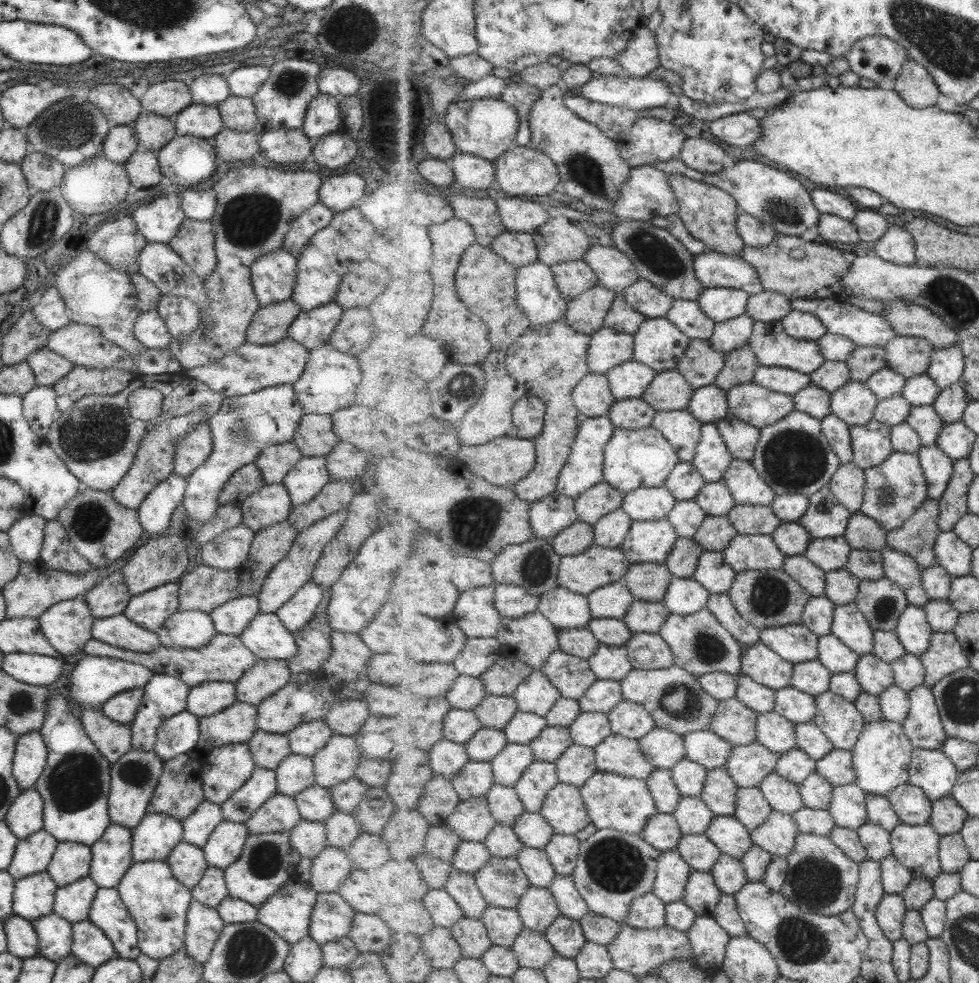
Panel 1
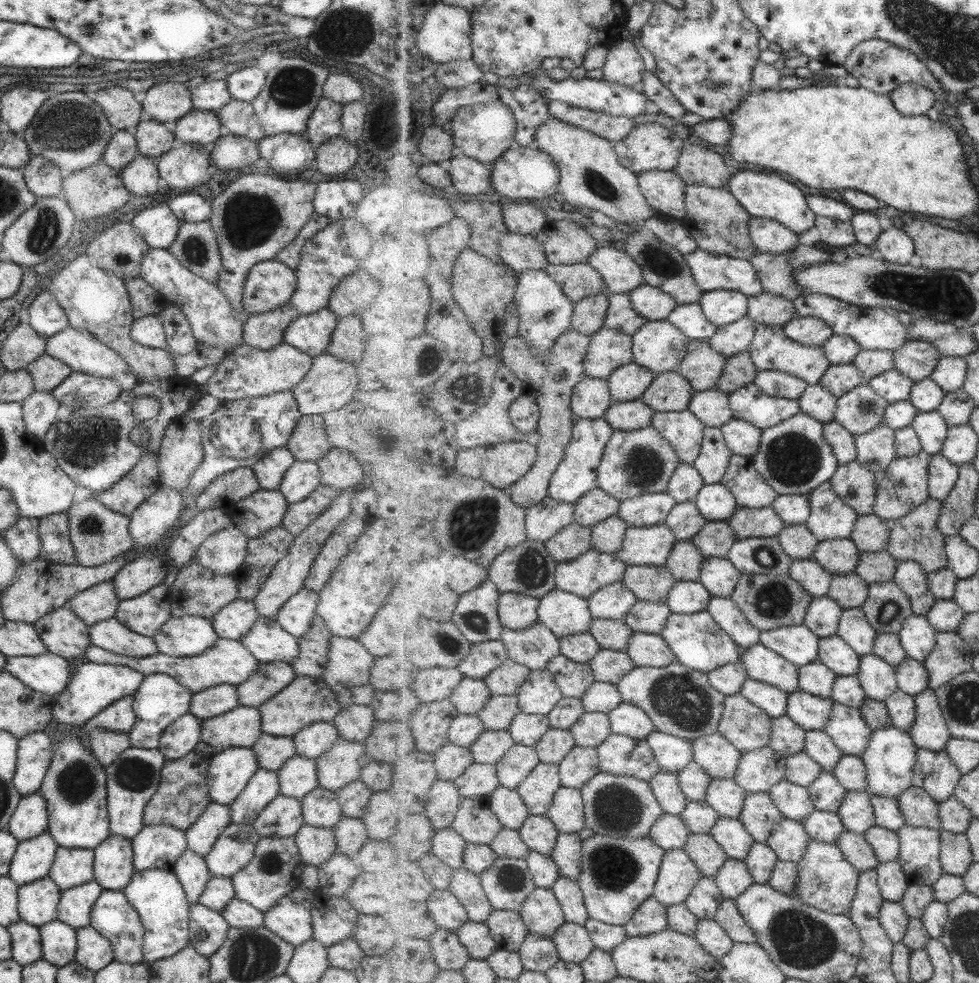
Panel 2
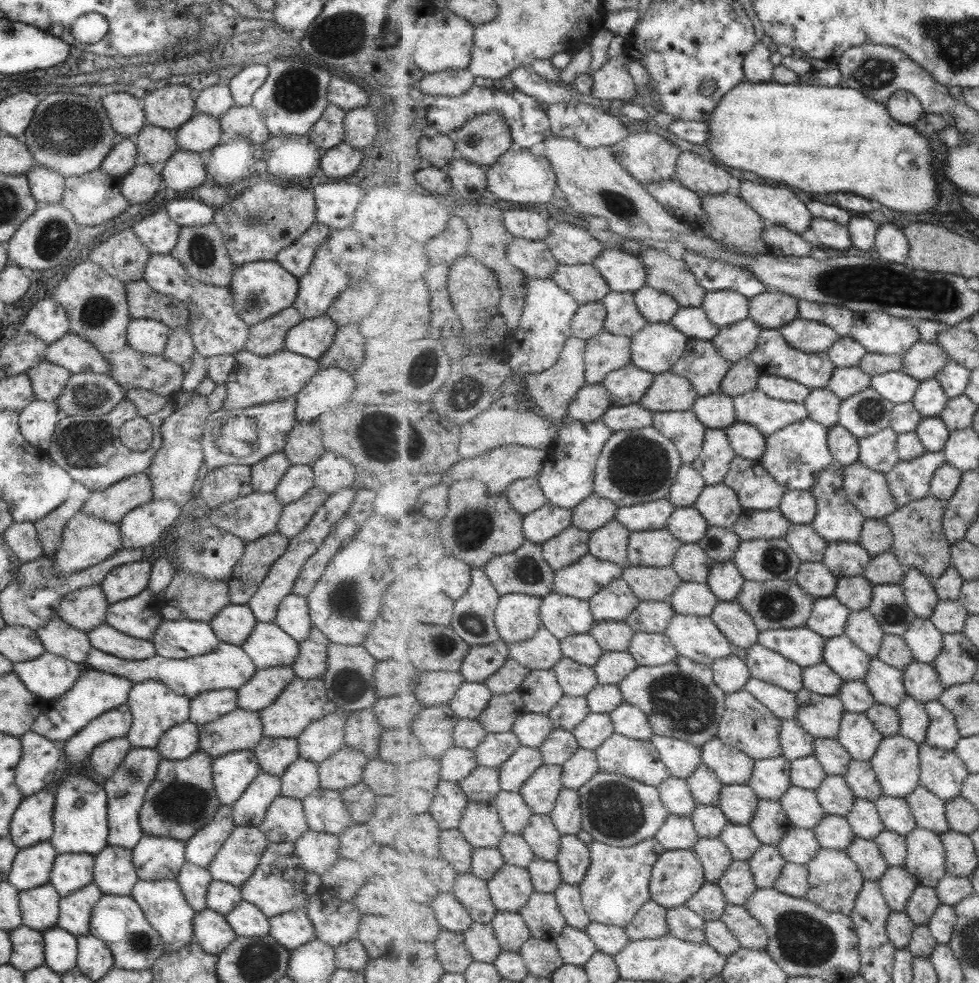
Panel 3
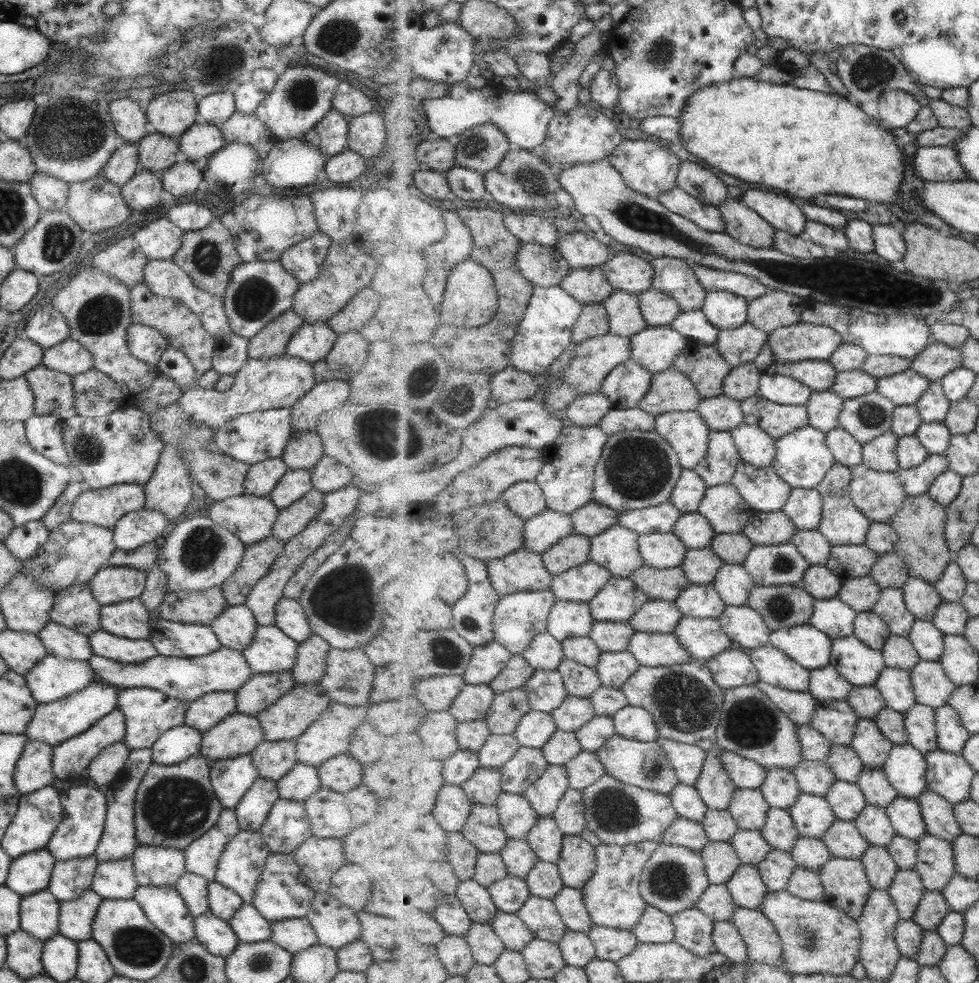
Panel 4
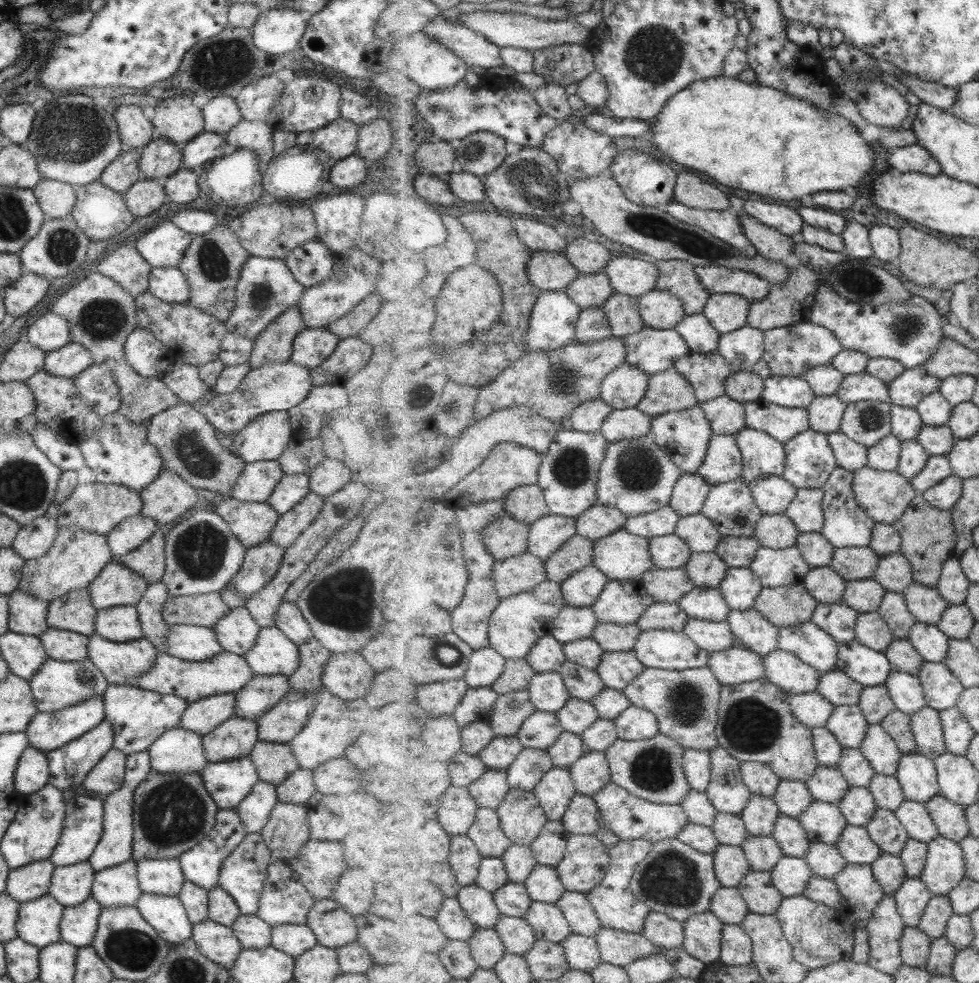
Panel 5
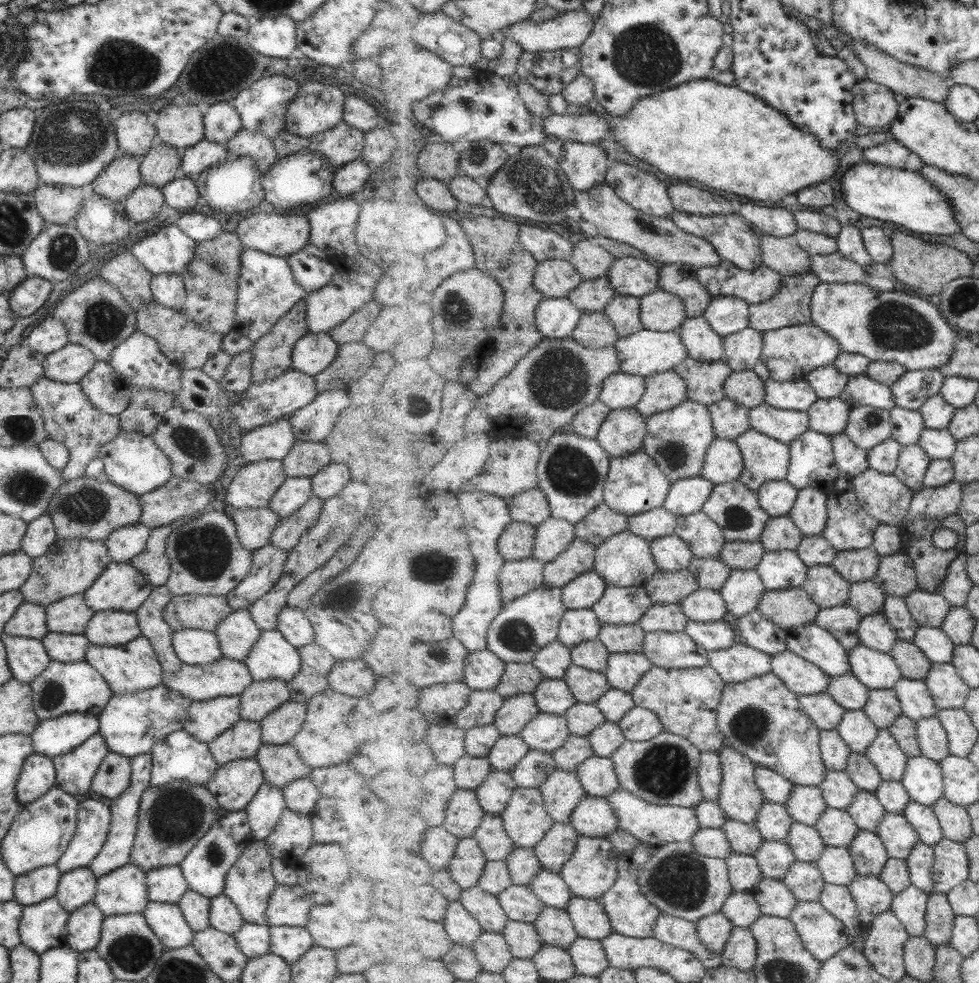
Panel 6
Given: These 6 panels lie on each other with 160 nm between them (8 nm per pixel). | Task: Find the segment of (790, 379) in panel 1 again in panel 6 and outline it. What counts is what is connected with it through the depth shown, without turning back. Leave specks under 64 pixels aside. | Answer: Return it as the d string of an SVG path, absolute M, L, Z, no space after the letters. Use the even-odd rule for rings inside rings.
M769 379L765 386L766 402L785 410L808 411L820 399L807 379L787 382Z

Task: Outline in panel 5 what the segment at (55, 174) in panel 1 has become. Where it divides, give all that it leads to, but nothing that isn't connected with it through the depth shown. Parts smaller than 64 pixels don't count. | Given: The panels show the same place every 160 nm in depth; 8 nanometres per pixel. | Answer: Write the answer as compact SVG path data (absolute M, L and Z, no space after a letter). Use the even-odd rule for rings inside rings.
M43 178L32 188L32 193L46 219L68 217L76 203L74 191L75 187L70 184Z

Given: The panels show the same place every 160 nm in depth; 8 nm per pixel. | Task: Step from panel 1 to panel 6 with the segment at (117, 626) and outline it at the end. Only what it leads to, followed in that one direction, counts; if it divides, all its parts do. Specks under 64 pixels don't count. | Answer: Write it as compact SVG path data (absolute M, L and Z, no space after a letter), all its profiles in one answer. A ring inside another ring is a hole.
M137 637L115 647L90 644L85 651L84 661L103 677L112 694L129 694L162 684L162 668L147 637Z

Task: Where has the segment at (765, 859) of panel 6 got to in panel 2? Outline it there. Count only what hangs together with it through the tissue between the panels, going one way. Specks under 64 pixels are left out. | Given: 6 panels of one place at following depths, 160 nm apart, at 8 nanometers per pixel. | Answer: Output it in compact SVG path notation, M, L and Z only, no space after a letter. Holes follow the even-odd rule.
M720 817L710 834L725 849L728 856L735 860L747 859L755 842L739 819Z

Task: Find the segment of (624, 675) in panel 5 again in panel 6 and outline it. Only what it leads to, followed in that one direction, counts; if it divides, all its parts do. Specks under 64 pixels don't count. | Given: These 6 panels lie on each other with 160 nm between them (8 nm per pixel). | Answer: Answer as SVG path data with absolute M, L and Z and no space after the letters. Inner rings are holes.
M644 652L610 653L608 671L604 674L613 688L631 693L653 667L652 660Z

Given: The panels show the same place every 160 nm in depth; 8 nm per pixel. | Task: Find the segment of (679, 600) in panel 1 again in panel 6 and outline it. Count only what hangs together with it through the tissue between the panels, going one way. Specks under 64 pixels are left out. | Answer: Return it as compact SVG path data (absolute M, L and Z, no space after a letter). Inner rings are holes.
M700 587L679 603L690 620L697 622L717 622L727 616L728 604L720 591Z

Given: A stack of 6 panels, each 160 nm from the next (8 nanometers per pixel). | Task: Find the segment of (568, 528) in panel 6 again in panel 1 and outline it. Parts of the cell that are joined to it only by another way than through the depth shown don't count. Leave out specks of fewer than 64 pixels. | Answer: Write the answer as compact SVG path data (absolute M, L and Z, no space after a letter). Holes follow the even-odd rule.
M555 491L532 504L530 523L535 538L551 540L577 521L576 499L565 494Z

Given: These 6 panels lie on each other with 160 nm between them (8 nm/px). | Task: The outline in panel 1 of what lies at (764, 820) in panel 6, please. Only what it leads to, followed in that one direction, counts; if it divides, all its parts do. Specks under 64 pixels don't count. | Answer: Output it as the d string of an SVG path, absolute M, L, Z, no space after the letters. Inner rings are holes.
M726 767L715 768L708 771L701 797L715 814L729 816L736 811L738 789Z

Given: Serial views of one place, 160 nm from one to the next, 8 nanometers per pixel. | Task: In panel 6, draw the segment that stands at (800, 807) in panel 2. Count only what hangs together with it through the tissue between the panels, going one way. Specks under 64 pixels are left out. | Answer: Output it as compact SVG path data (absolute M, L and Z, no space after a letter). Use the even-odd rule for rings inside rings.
M827 807L815 828L827 846L850 848L860 829L849 811Z

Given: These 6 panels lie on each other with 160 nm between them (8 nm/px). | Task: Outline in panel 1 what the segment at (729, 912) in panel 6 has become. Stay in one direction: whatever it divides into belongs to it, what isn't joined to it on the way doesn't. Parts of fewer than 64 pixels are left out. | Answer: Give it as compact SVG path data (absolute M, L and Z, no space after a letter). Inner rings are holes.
M694 870L689 876L683 900L693 908L698 917L715 917L715 909L720 903L722 890L716 885L712 872Z

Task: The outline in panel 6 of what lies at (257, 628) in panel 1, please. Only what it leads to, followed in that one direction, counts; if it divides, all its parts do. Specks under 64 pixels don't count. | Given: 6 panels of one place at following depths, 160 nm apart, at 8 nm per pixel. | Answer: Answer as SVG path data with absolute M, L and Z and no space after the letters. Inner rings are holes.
M275 628L260 631L243 663L255 682L267 679L288 681L299 672L300 656Z

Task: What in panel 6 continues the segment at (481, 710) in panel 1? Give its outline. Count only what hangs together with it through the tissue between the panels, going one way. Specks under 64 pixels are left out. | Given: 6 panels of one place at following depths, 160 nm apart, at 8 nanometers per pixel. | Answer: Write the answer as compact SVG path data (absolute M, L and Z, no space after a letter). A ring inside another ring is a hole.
M519 694L505 697L503 706L497 712L494 726L502 734L519 735L532 718L540 714L536 697L532 694Z

